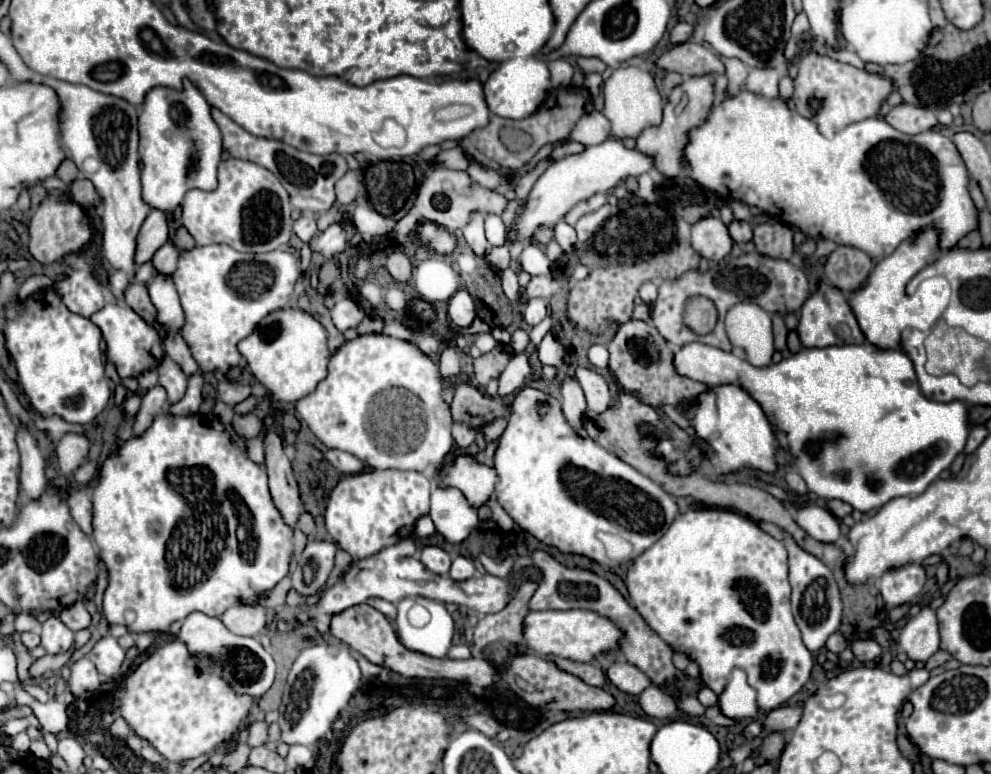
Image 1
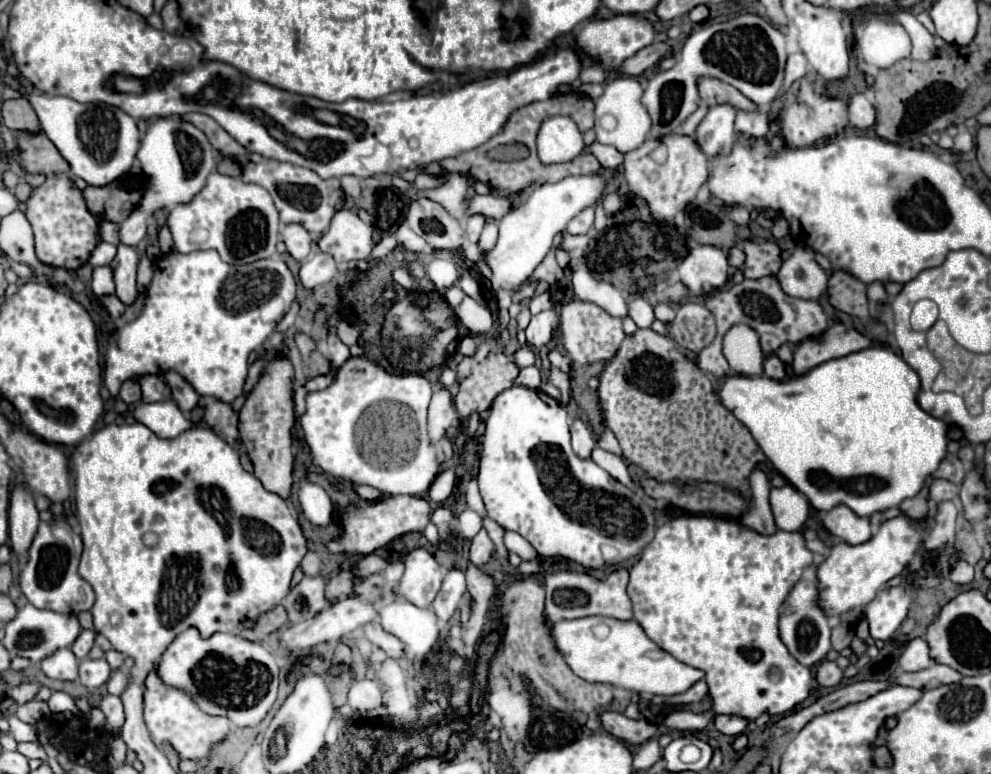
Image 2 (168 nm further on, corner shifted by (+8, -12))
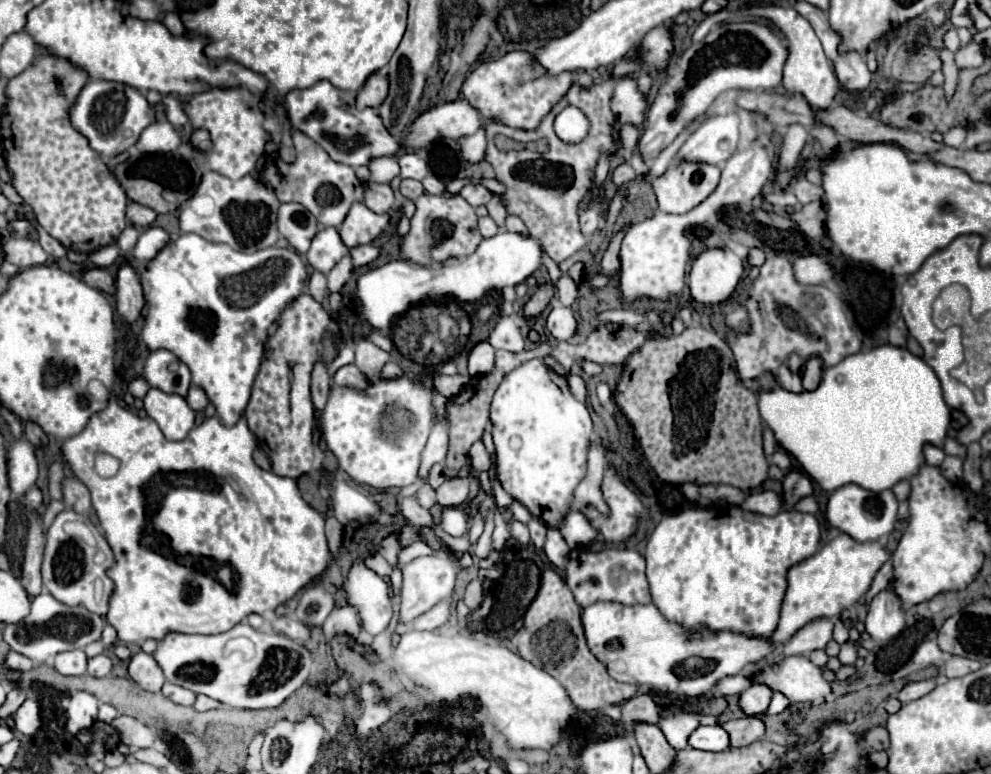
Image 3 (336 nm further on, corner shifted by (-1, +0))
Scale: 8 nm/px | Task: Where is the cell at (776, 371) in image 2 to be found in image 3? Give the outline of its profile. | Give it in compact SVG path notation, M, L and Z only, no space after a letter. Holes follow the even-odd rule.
M782 365L776 373L778 373L778 383L782 385L782 389L792 391L792 393L802 393L802 379L800 379L800 375L790 373L786 365Z

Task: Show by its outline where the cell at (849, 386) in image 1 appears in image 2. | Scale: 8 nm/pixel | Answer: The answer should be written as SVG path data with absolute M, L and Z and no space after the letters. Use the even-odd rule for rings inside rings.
M869 347L857 353L849 353L845 357L839 359L831 359L825 361L817 367L813 367L809 373L803 375L793 375L793 377L785 377L783 381L777 379L769 379L767 375L761 377L743 377L743 375L725 375L721 379L713 381L713 389L719 397L719 401L751 431L753 439L757 441L757 445L763 449L763 453L767 455L767 459L773 463L773 467L799 491L807 497L809 505L817 511L829 511L837 505L847 505L849 509L853 509L853 513L857 513L857 517L869 517L873 513L883 513L891 507L899 507L901 501L905 499L913 499L925 485L925 479L931 477L939 463L947 457L947 425L937 419L931 417L929 413L925 413L919 405L917 405L917 373L901 359L897 357L891 349L887 347Z

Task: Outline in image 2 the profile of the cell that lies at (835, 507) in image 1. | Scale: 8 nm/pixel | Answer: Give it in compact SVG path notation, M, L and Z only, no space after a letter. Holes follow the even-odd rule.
M839 505L835 509L831 509L825 517L823 517L823 525L837 537L841 537L843 541L851 543L851 545L859 545L865 543L871 537L871 527L869 527L869 519L865 517L857 517L849 507Z

